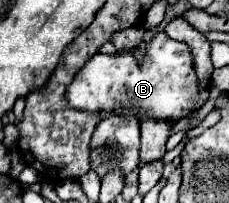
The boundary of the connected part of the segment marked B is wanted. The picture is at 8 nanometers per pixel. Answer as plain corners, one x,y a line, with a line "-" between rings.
156,33
154,39
148,43
146,47
146,57
144,57
144,63
142,67
136,63
132,51
122,51
120,55
102,55
98,53
96,57
92,57
86,67
76,75
76,79
70,83
68,87
68,101
72,103
72,107
80,107
80,109
88,109
88,111
96,111
96,109
102,109
102,111
110,111
114,109
116,113
136,113
138,117
142,113
146,115
160,115
160,119
182,119
190,113
194,101
198,99
198,77
194,73
194,67
192,67
192,55
188,51
188,47
180,41
174,41
170,39
166,33

